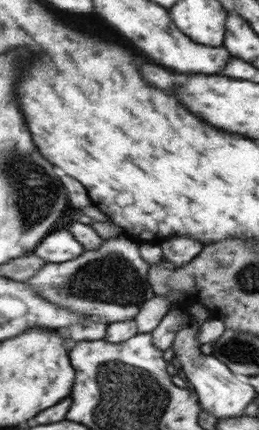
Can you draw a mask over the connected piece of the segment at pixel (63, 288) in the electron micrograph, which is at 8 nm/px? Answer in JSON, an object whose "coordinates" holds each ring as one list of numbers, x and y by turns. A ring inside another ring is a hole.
{"coordinates":[[125,234,105,240,97,250,85,250,75,260,48,262,31,280,23,281,43,298,73,311,103,317,107,324,137,318,144,304,156,296,149,284,149,264,141,258,139,242]]}

